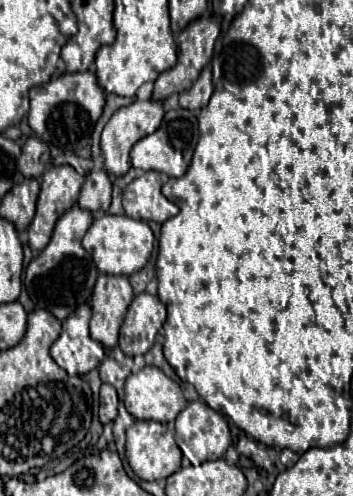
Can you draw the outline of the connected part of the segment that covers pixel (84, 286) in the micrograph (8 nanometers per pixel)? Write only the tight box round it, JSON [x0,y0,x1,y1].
[23,205,97,321]

